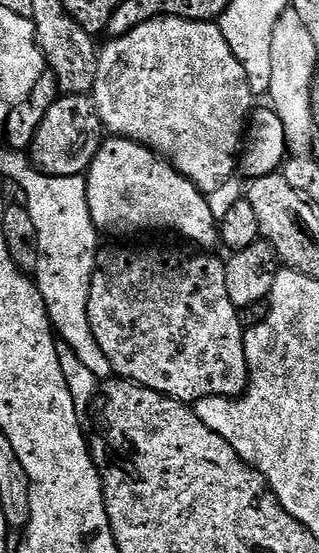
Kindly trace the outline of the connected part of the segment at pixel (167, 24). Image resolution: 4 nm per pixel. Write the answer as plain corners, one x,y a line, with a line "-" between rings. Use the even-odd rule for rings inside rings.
157,16
108,42
106,48
104,45
100,49
91,93
102,129
110,137
134,140
150,148
203,193
219,190
223,182
234,179
255,97
243,66
239,66
239,58
231,54
231,46
223,38
220,23

